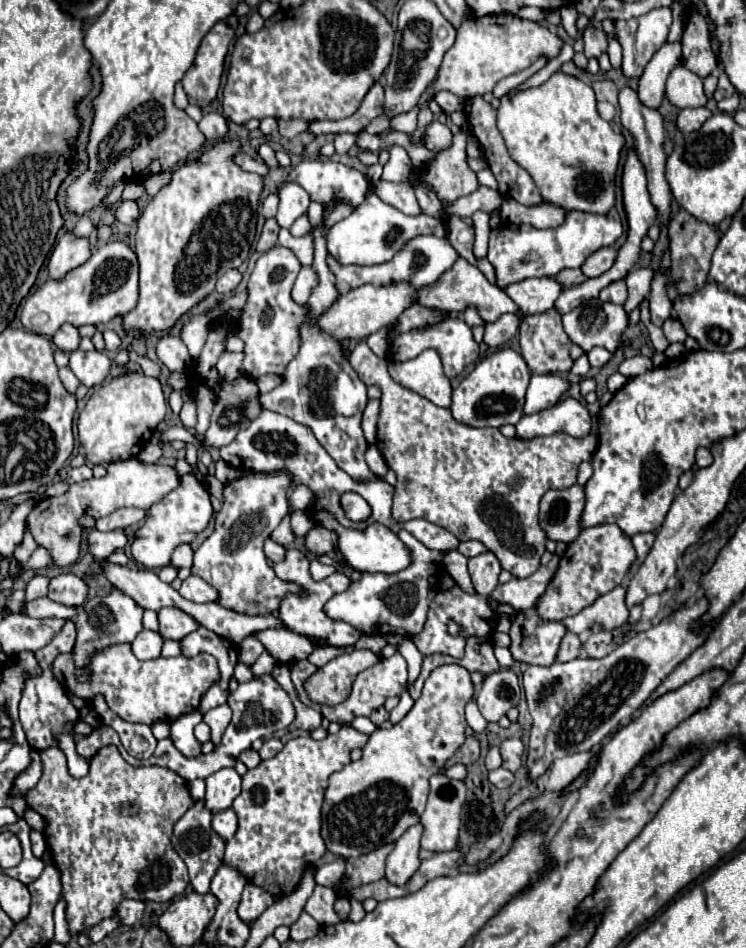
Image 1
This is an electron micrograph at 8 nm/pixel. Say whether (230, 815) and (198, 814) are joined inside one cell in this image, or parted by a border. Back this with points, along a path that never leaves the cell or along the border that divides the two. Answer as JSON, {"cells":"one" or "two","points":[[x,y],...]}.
{"cells":"two","points":[[213,813],[212,828],[220,836],[222,836],[222,838],[224,838],[225,841],[227,841]]}

